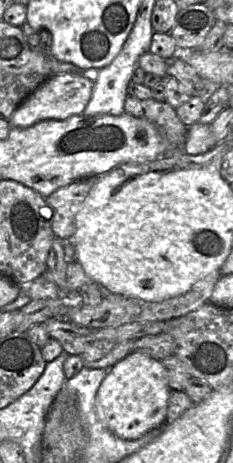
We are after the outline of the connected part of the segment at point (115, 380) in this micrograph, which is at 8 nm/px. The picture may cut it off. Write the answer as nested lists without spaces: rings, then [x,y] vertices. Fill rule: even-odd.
[[[131,351],[106,373],[96,396],[99,419],[121,439],[139,439],[148,431],[166,423],[171,391],[161,360],[139,351]]]

